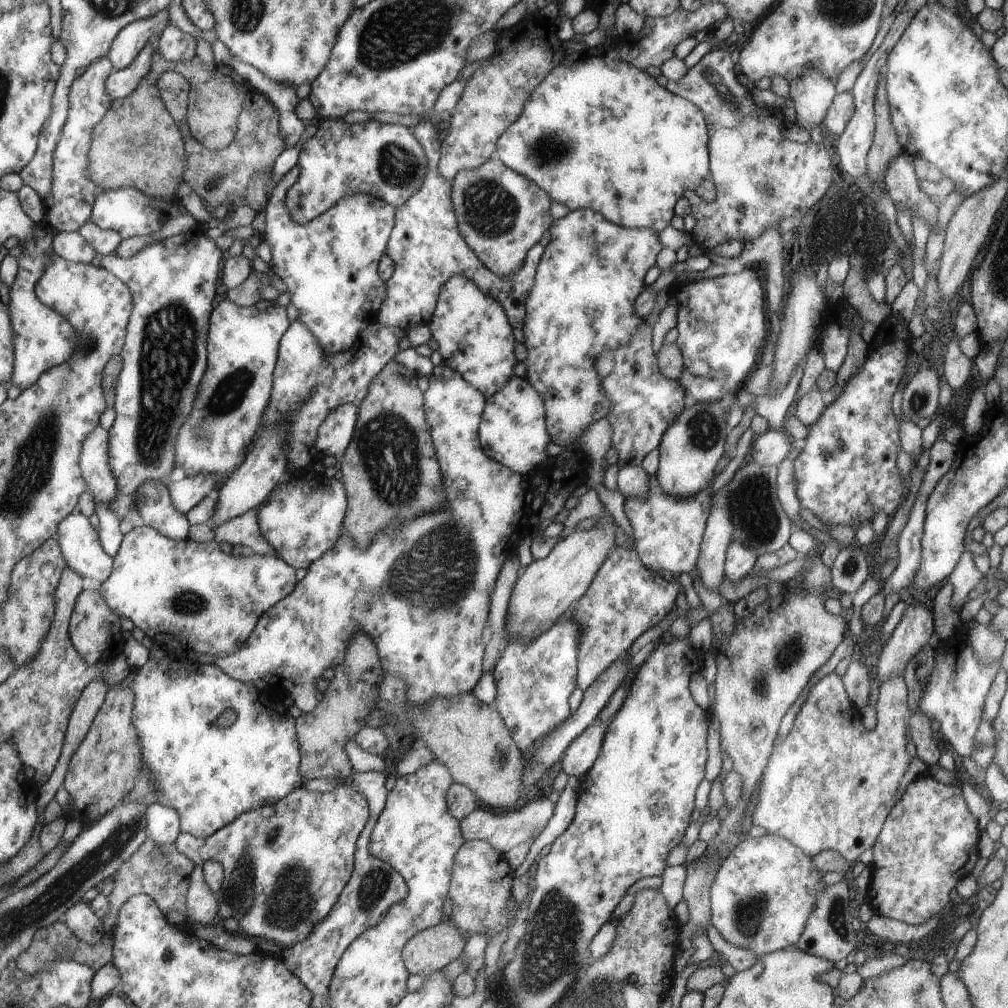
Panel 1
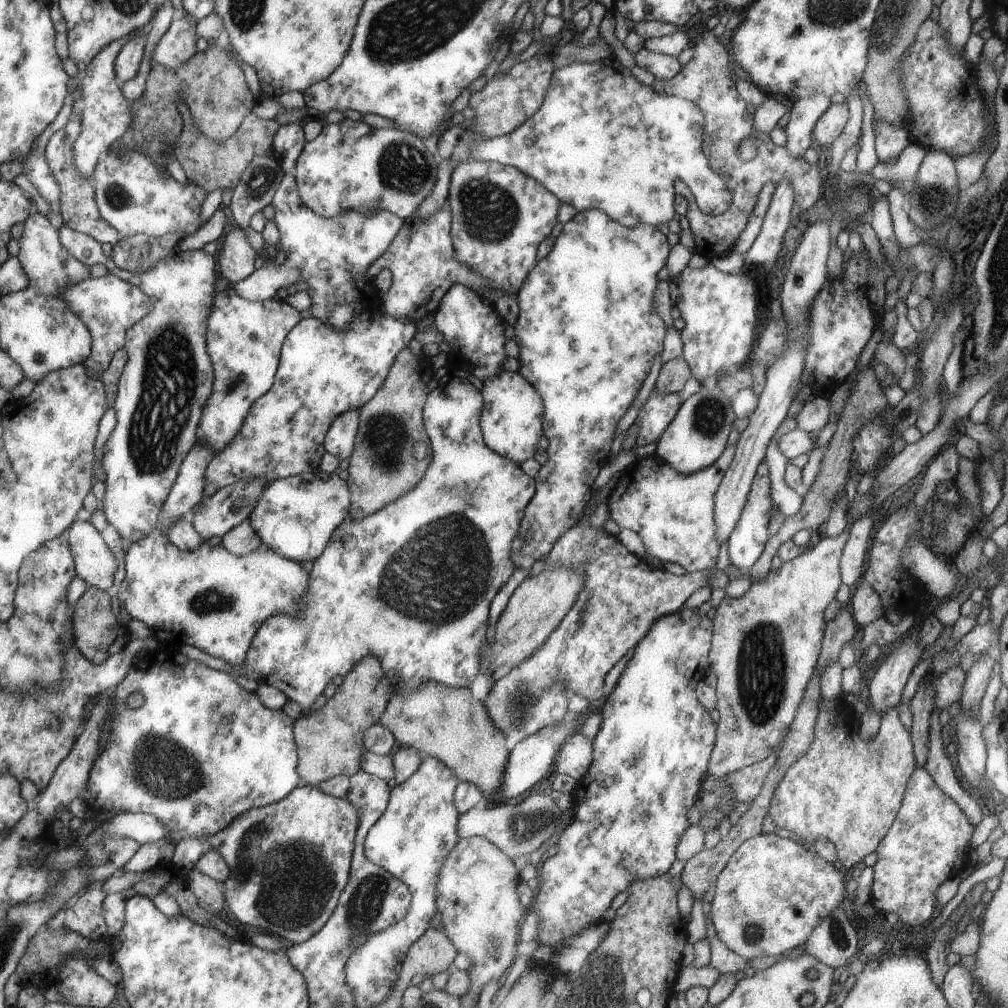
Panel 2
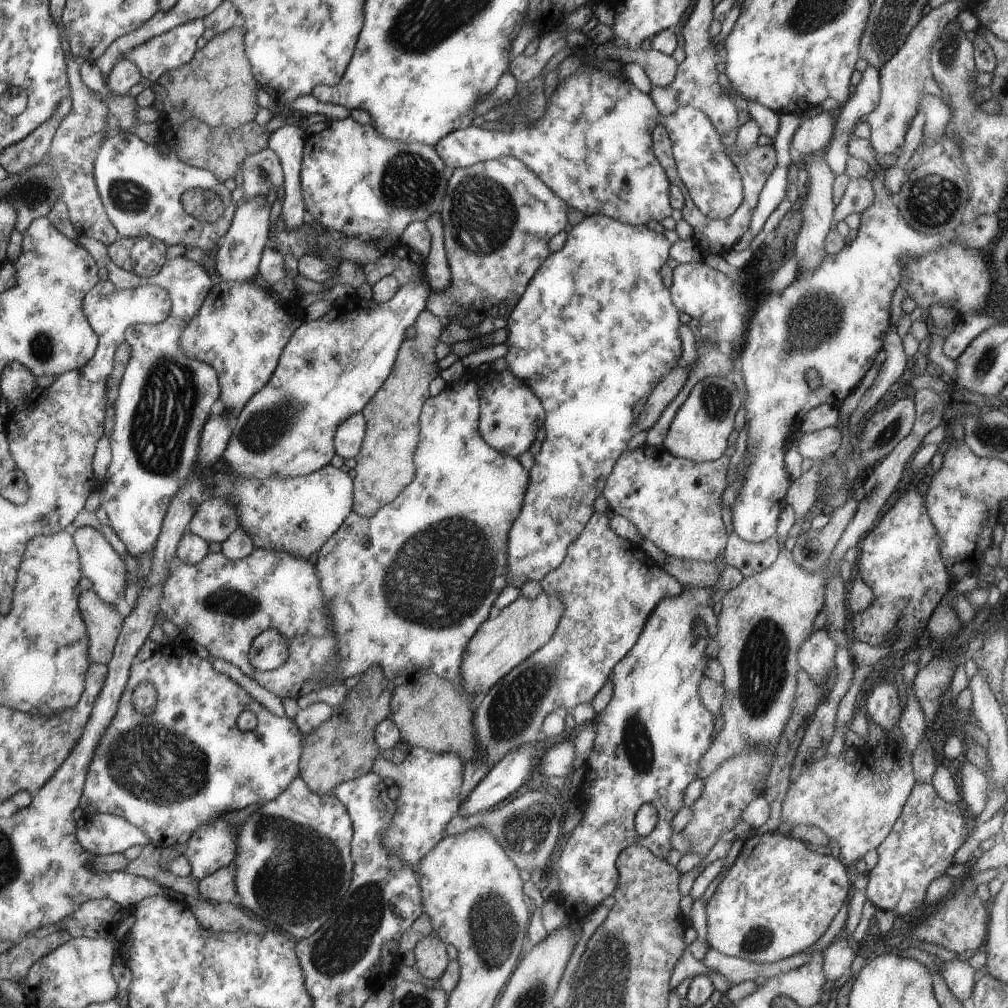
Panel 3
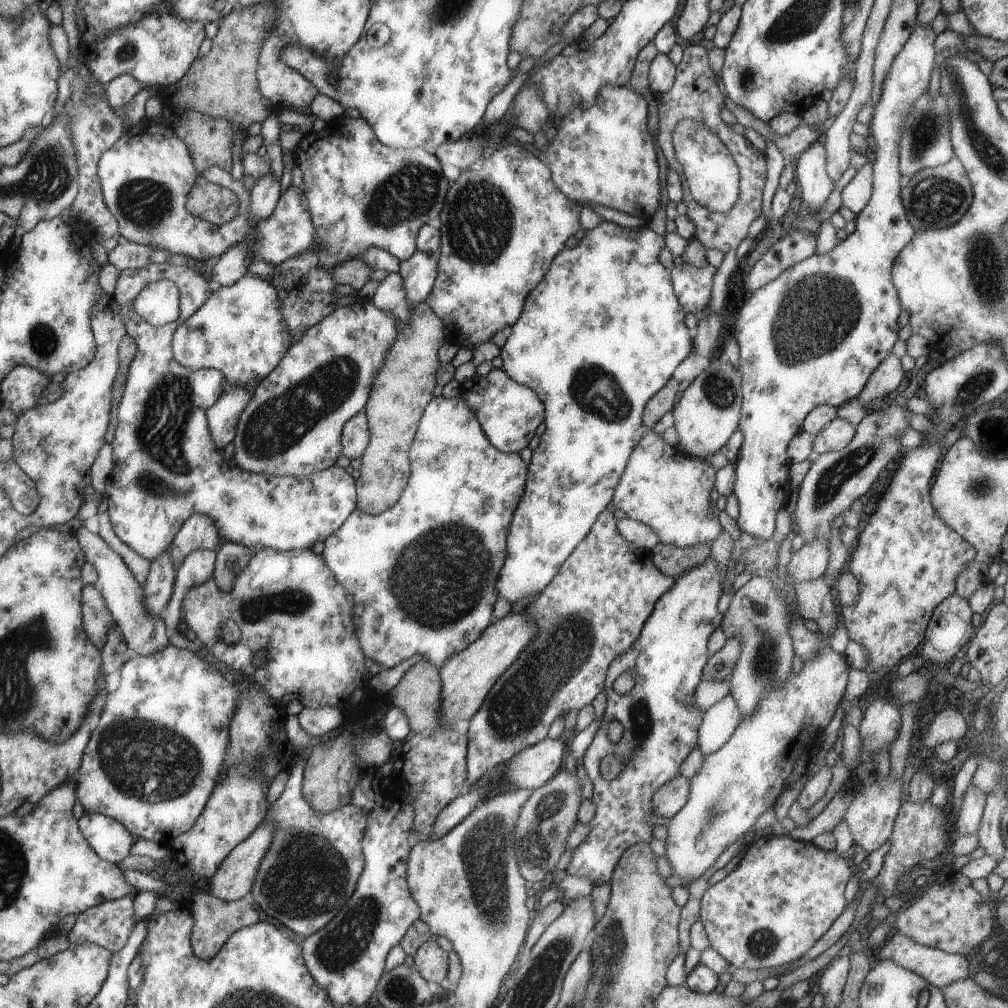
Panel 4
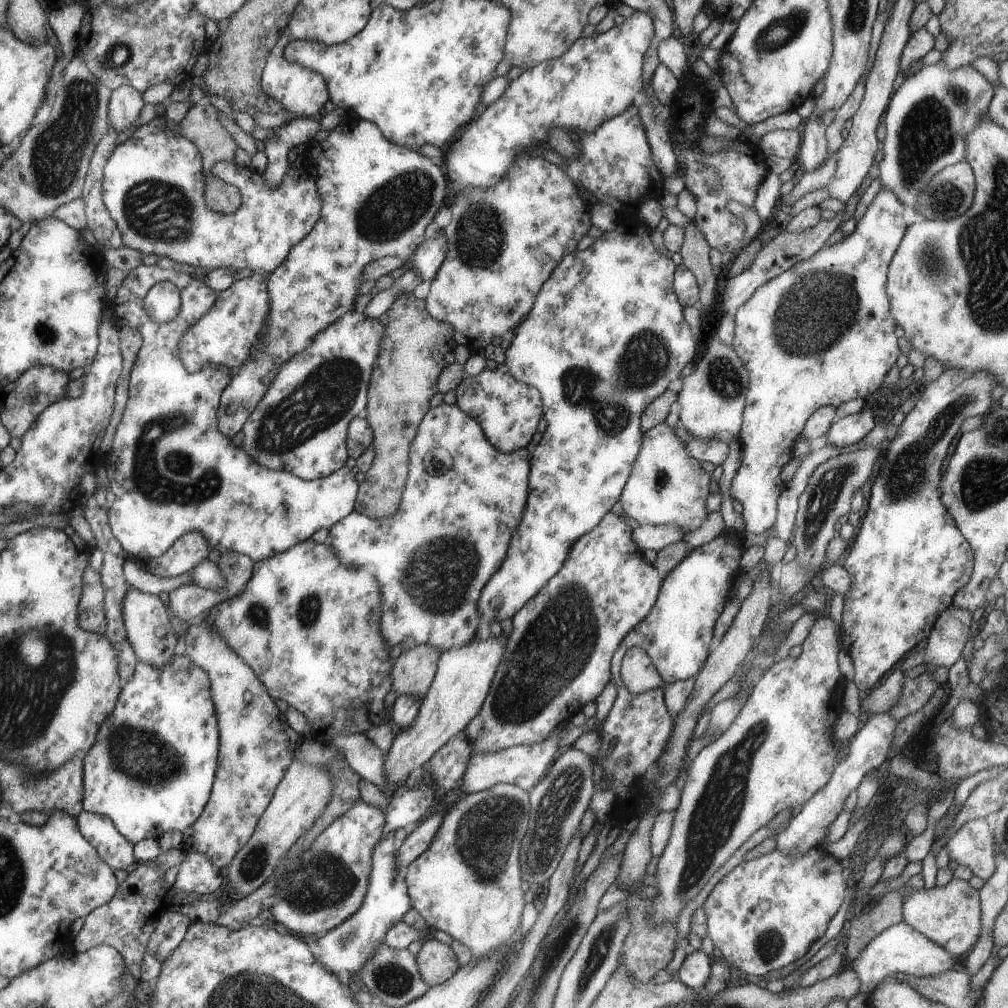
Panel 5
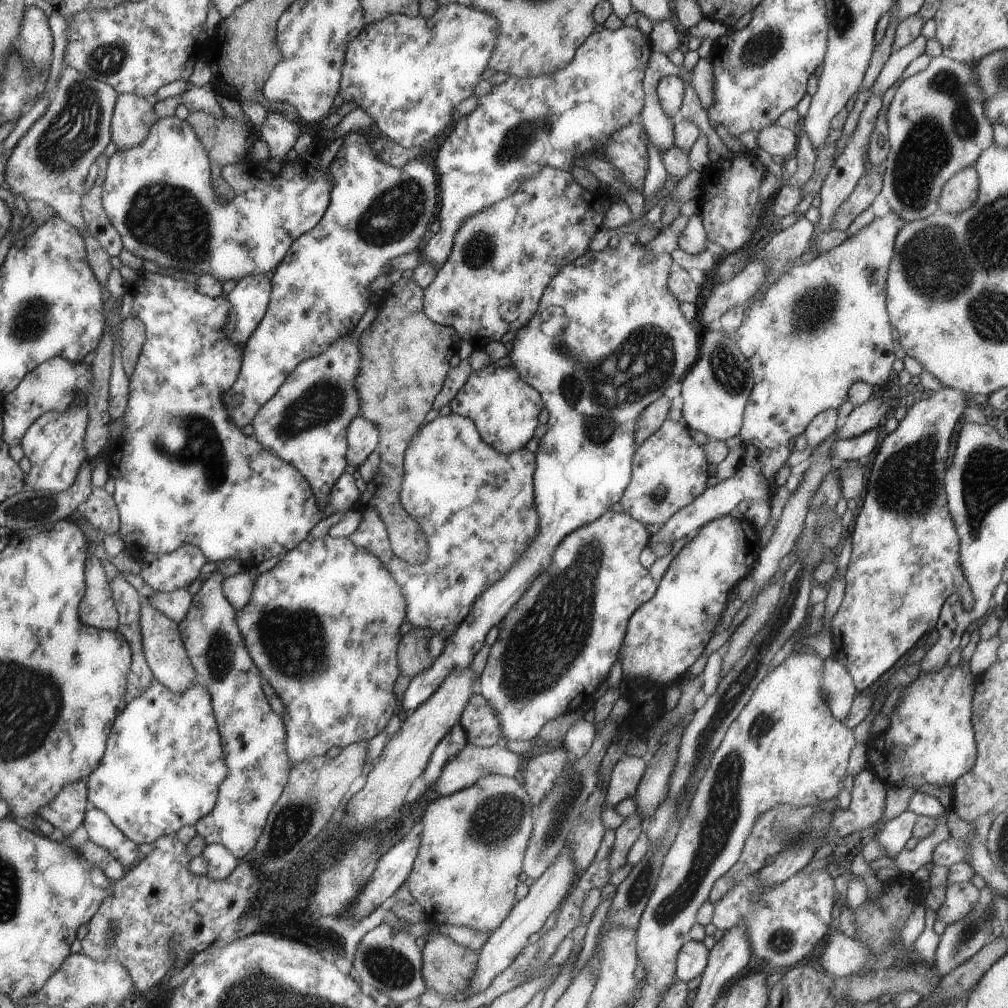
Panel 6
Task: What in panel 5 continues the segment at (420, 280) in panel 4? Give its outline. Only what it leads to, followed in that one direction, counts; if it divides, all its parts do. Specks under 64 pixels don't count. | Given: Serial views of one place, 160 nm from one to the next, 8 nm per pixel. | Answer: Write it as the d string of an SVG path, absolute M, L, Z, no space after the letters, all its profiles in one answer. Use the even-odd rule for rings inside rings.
M442 225L442 230L434 238L426 239L414 251L409 260L409 268L414 269L423 281L430 280L432 282L442 263L446 260L446 251L447 238Z

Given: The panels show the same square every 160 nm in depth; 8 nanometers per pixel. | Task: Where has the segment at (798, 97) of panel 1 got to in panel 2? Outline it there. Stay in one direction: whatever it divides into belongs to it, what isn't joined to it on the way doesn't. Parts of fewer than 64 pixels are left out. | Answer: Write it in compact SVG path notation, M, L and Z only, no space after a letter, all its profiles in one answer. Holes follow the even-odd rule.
M814 93L810 97L795 100L789 106L790 120L785 127L787 136L785 149L791 157L802 159L806 150L814 146L812 142L814 125L831 104L829 97Z

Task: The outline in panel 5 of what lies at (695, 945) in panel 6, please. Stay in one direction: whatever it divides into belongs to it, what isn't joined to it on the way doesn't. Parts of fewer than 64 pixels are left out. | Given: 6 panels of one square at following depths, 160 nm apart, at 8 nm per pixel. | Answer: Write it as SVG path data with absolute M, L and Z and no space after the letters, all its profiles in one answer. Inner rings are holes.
M690 949L677 978L688 988L702 990L710 976L712 963L712 958L702 949Z

